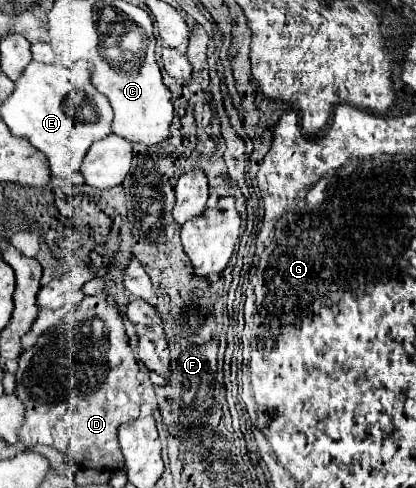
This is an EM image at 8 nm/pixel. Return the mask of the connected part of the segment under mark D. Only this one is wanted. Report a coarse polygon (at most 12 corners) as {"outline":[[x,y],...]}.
{"outline":[[84,297],[22,351],[20,447],[124,465],[138,359],[118,305]]}

